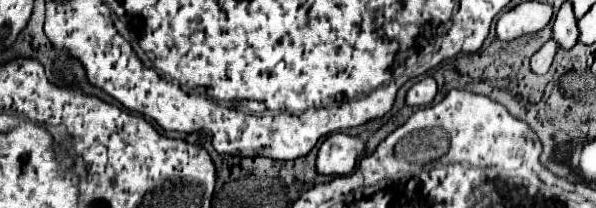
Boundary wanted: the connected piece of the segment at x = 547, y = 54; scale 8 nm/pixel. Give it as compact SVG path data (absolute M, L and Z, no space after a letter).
M549 40L547 44L543 44L533 56L531 56L531 70L535 74L545 74L553 62L557 54L557 44L553 40Z

